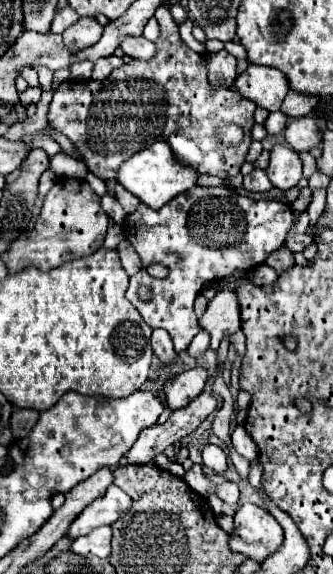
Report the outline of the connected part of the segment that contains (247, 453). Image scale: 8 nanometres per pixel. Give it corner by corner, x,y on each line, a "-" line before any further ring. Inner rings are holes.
238,425
236,431
232,433
232,445
234,445
236,453
240,453
244,459
248,459
248,461
258,459
258,449
242,425

